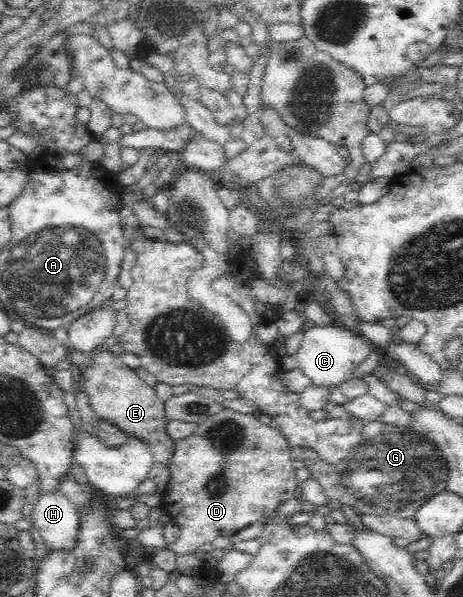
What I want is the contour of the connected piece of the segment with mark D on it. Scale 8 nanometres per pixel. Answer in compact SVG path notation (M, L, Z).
M222 407L218 413L208 415L205 421L200 422L192 435L176 443L176 453L170 461L169 491L162 497L162 505L171 521L180 528L177 539L168 545L176 554L180 573L191 573L202 564L198 552L205 542L212 542L220 535L232 537L242 526L266 512L276 510L278 505L292 498L298 486L296 469L292 467L294 459L290 456L291 447L277 429L260 423L257 418L257 414L244 415Z

